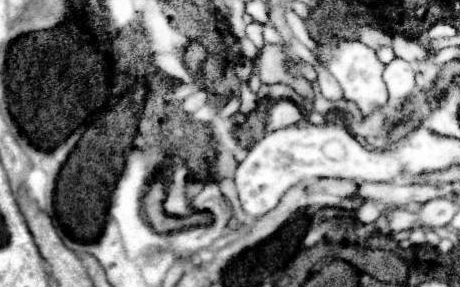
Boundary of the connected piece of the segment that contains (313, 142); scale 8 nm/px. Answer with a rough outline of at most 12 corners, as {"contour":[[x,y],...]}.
{"contour":[[341,112],[273,130],[235,184],[261,218],[291,186],[345,178],[365,150]]}

